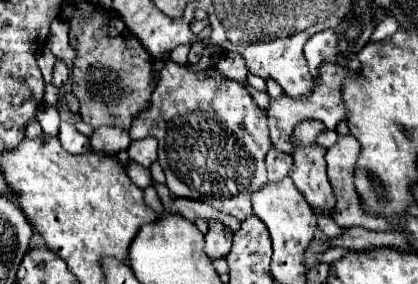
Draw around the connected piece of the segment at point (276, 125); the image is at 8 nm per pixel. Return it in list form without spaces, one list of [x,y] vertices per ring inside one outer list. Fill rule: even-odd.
[[[324,64],[322,70],[320,70],[320,76],[314,80],[314,90],[308,98],[294,100],[294,98],[282,96],[280,100],[270,100],[268,126],[270,126],[270,134],[274,134],[272,136],[274,146],[278,146],[278,150],[282,150],[284,154],[292,154],[292,144],[288,142],[288,138],[284,134],[292,134],[296,125],[307,119],[324,122],[328,130],[336,130],[338,122],[348,118],[346,106],[342,102],[342,82],[344,82],[346,76],[354,76],[354,74],[356,74],[354,70],[340,68],[340,66],[334,66],[334,64]]]

